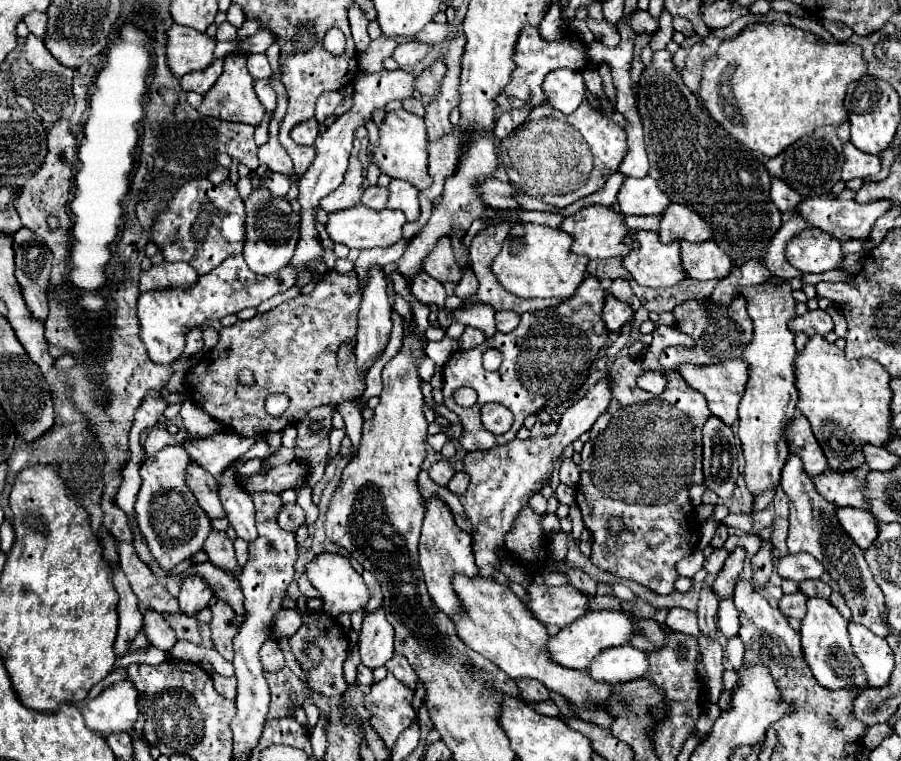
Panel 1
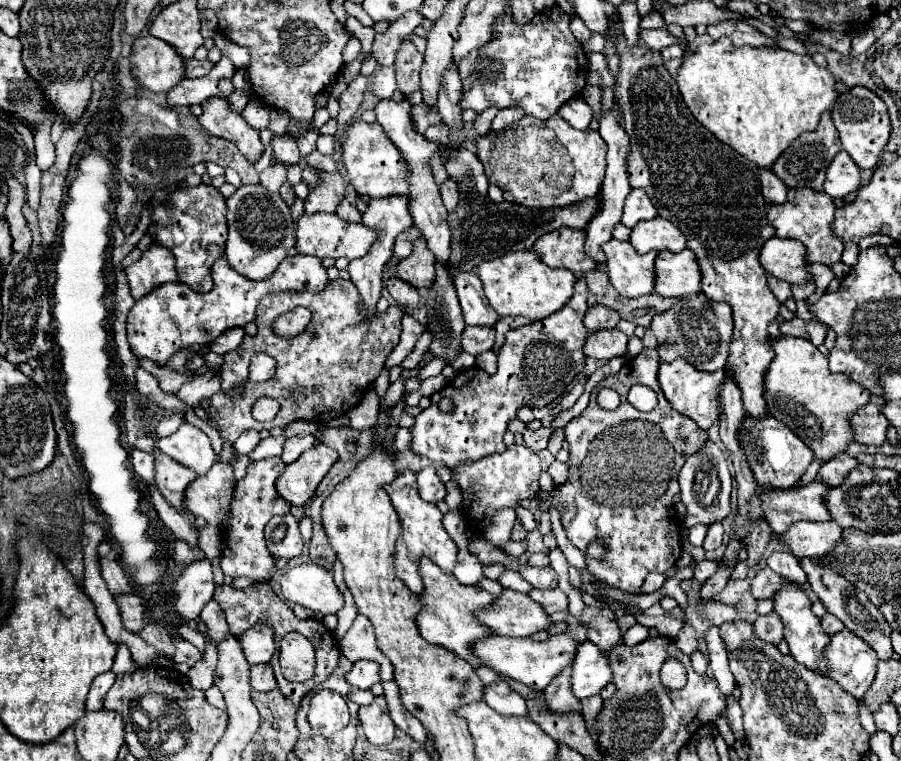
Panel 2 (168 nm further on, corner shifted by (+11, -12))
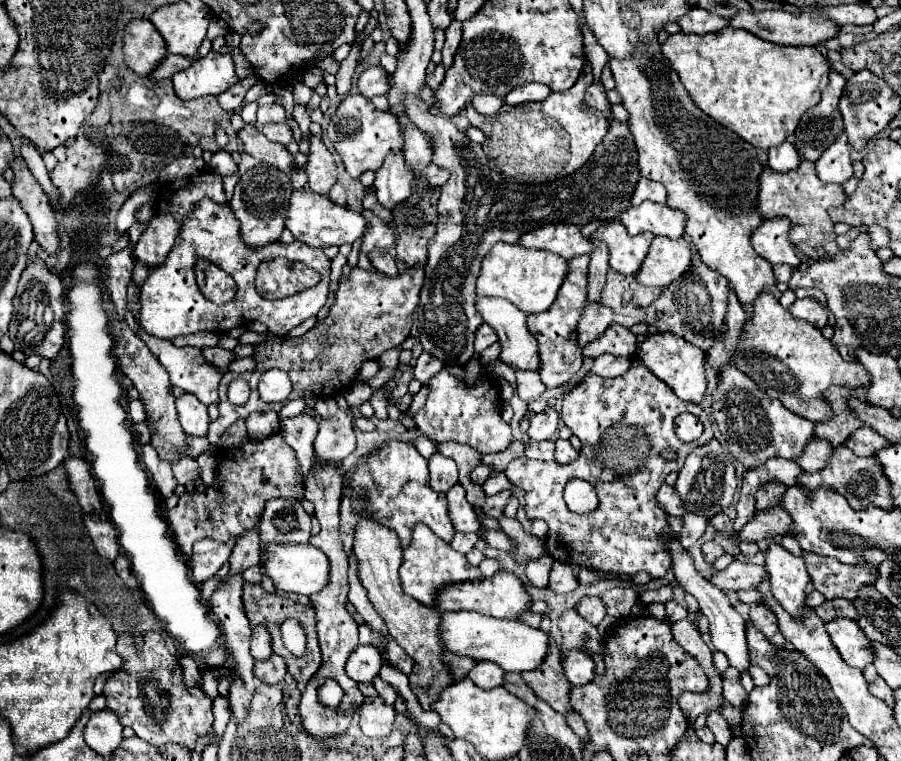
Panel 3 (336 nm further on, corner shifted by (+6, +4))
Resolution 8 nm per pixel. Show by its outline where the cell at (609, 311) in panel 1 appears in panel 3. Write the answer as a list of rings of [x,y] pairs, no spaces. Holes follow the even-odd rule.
[[[610,324],[610,328],[606,328],[606,332],[602,336],[592,340],[582,350],[584,356],[592,356],[592,358],[606,354],[606,352],[616,354],[616,356],[624,356],[624,358],[634,356],[636,354],[636,336],[620,324]]]

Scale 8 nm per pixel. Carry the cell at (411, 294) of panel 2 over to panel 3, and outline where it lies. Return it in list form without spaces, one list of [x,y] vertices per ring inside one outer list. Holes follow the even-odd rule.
[[[378,250],[378,252],[370,252],[370,262],[380,270],[380,272],[384,272],[386,276],[396,276],[398,274],[398,266],[396,266],[396,260],[388,254],[388,252],[382,252],[382,250]]]

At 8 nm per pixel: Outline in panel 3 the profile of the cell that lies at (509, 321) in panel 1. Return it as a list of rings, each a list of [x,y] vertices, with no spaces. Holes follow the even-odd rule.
[[[482,324],[478,330],[476,330],[476,340],[474,340],[474,348],[476,352],[482,352],[484,348],[488,348],[490,344],[494,344],[498,340],[494,328],[490,328],[488,324]]]

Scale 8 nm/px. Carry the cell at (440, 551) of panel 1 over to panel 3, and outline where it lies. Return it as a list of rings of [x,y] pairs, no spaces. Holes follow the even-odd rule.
[[[392,440],[384,444],[376,454],[362,460],[352,476],[348,488],[342,490],[342,506],[340,506],[340,538],[344,544],[344,552],[350,556],[352,550],[352,534],[360,516],[372,516],[380,524],[394,528],[402,548],[410,544],[412,530],[418,522],[426,524],[436,536],[444,542],[450,542],[456,534],[452,518],[448,514],[446,494],[436,492],[428,484],[428,468],[426,460],[418,454],[414,444]]]

